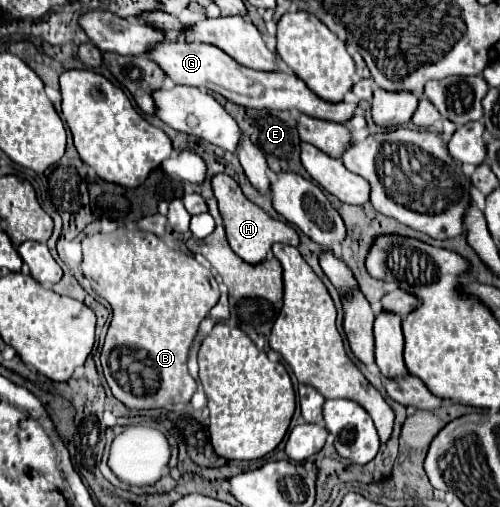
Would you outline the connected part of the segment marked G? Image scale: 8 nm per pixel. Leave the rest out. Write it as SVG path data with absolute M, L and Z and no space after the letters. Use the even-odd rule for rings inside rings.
M160 41L154 47L148 49L148 59L158 63L160 69L166 73L168 79L172 79L176 85L192 85L208 91L216 91L224 95L226 99L240 103L242 107L258 107L258 109L280 109L280 111L300 111L304 115L312 115L316 119L326 119L334 123L346 123L354 117L356 103L340 101L340 103L328 103L324 99L318 99L316 93L312 93L302 79L296 75L286 73L268 73L268 71L254 71L244 65L236 65L232 57L228 57L222 49L212 47L208 43L188 43L188 41Z

